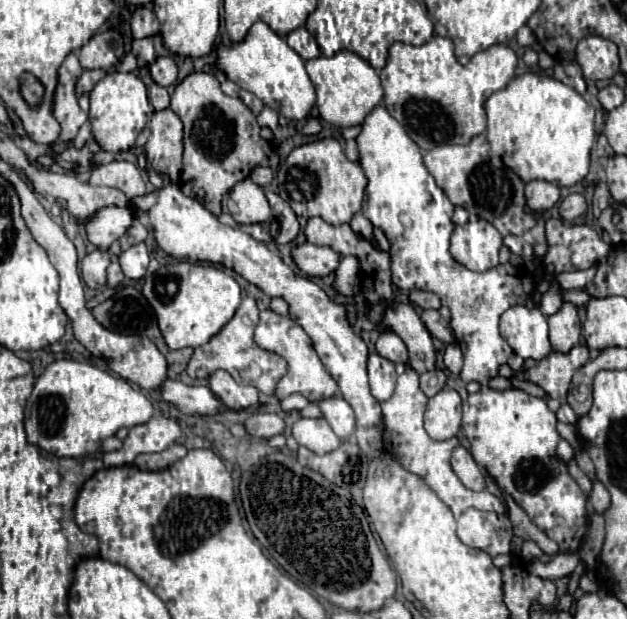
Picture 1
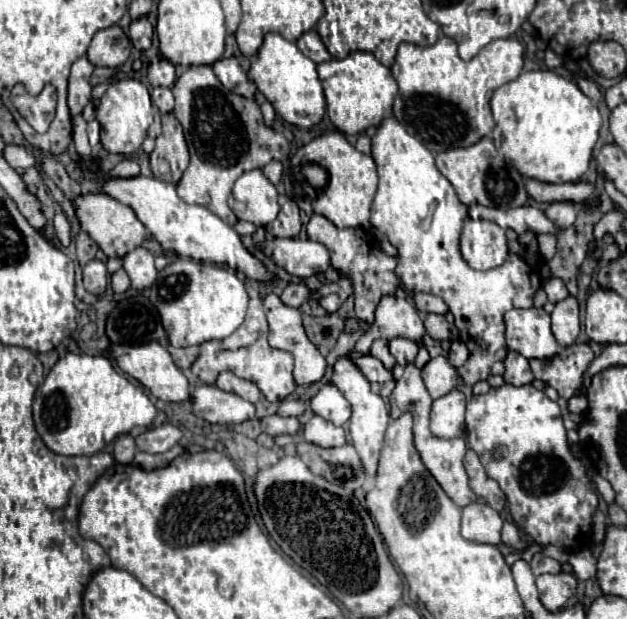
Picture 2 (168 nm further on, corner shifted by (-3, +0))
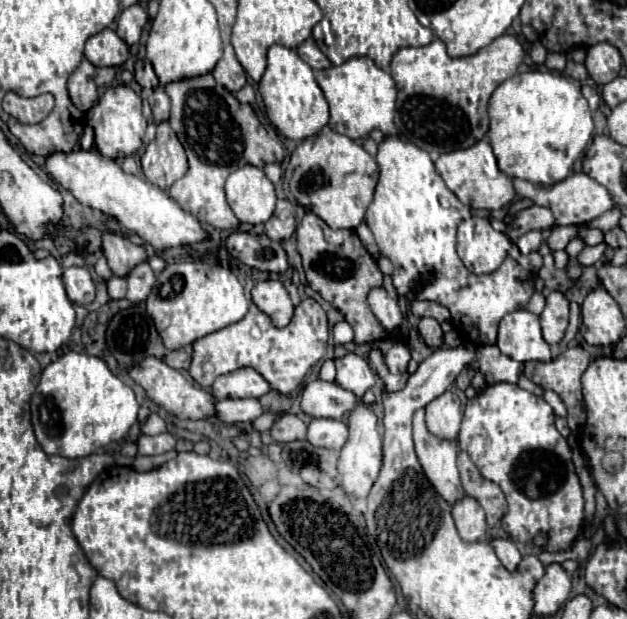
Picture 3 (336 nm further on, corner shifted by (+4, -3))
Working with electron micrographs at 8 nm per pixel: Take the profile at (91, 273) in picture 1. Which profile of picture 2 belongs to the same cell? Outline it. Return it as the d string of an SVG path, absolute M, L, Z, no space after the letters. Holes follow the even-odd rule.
M91 259L85 267L83 267L83 283L87 287L87 291L91 293L103 293L107 287L107 267L103 261L99 259Z

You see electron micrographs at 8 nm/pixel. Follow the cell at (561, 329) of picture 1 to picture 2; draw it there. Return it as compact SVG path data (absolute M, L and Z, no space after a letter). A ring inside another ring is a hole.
M567 297L559 303L555 303L555 309L551 313L551 329L559 345L569 347L575 343L579 335L579 305L575 297Z

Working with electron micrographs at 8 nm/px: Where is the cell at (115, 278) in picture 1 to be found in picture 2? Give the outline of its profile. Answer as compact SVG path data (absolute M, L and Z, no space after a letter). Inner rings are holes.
M117 269L111 275L111 287L113 287L113 293L123 293L123 291L129 289L129 277L123 269Z

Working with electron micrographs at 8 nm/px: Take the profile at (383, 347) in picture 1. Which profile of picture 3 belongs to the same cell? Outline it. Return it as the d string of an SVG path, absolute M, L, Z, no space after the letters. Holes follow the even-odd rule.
M392 344L392 348L384 356L384 362L392 374L406 372L410 362L410 348L404 344Z

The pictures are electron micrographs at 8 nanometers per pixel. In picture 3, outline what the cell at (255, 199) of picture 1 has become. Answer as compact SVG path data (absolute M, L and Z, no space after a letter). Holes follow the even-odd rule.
M244 166L226 180L226 200L240 222L262 224L276 208L276 192L270 178L258 166Z

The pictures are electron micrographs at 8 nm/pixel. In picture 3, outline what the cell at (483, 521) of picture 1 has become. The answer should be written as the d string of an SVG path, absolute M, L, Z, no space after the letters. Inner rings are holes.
M464 496L462 500L458 500L452 506L452 516L458 528L458 534L462 540L466 542L476 542L486 538L486 516L482 512L482 506L478 504L478 500Z

